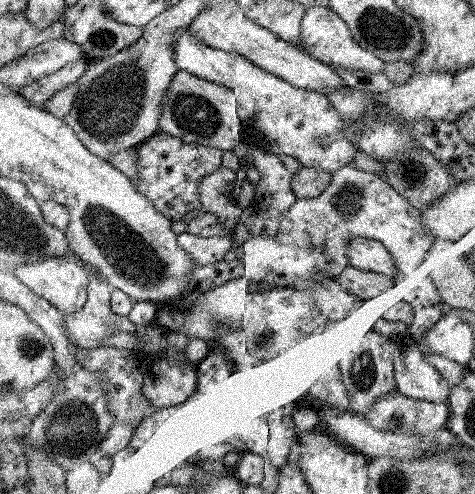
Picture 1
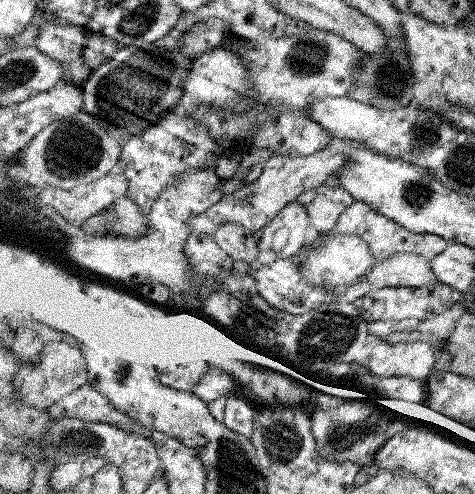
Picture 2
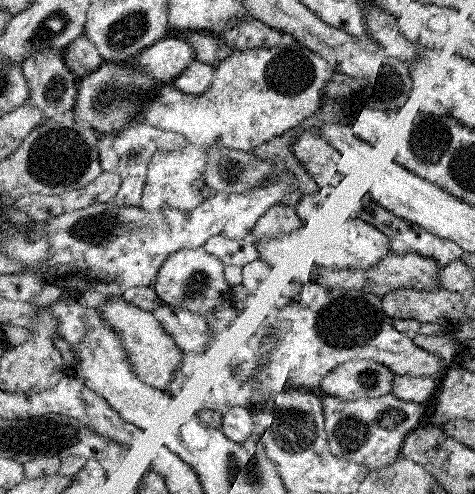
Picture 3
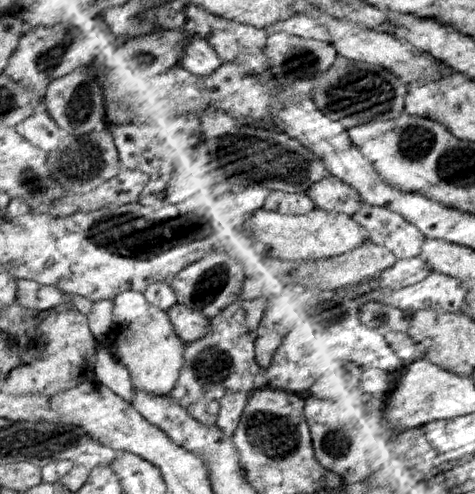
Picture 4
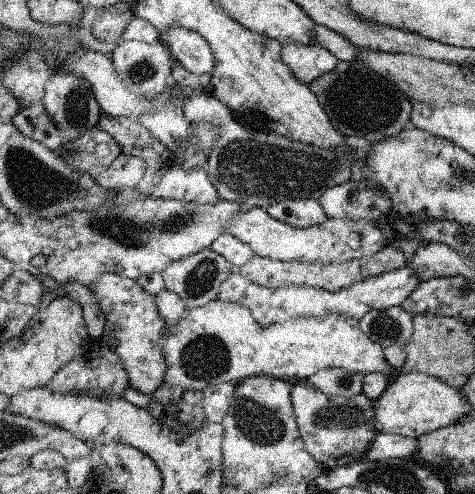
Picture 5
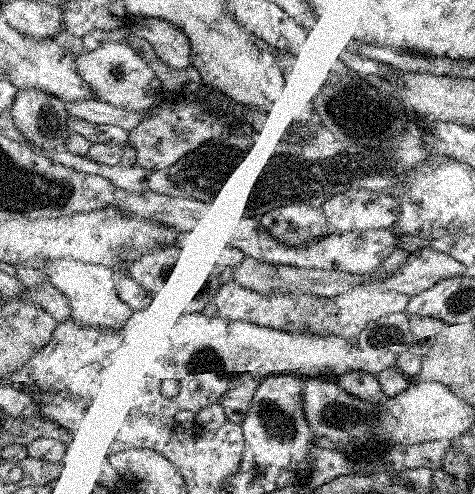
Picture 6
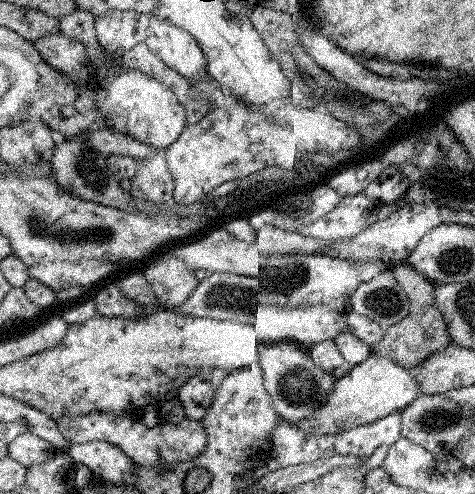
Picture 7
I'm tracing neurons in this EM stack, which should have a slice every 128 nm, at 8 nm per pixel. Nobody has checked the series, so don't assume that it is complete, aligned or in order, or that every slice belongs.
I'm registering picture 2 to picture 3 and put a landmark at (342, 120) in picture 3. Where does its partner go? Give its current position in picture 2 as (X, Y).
(359, 102)

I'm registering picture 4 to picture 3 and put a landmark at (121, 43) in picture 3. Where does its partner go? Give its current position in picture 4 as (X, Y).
(131, 32)

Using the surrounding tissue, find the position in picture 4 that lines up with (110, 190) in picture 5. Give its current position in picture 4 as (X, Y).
(115, 197)

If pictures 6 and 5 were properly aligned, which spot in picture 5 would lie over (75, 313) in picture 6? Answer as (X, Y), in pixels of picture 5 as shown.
(101, 317)

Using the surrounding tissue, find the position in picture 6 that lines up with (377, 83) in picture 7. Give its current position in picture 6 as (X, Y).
(365, 81)

